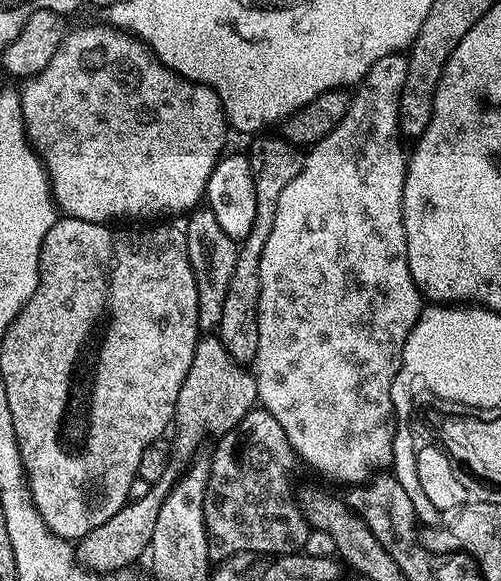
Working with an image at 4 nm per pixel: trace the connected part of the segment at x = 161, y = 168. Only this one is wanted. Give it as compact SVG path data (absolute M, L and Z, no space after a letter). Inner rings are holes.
M104 23L104 91L100 89L100 95L104 95L104 103L100 101L100 107L98 107L98 101L92 101L92 97L88 97L88 101L82 101L80 105L84 105L82 109L86 111L84 113L86 117L98 117L98 119L102 117L104 119L104 153L84 153L84 149L82 149L80 151L80 161L76 159L76 163L68 163L68 159L66 159L66 165L64 163L62 163L62 167L54 165L52 170L50 170L50 165L43 165L44 172L48 174L48 183L57 210L66 217L77 217L87 221L108 223L111 222L111 217L152 217L148 219L164 219L167 218L164 217L167 213L181 213L181 215L184 215L197 208L205 196L208 180L214 171L216 162L220 160L225 152L224 136L230 133L230 126L227 117L224 116L224 108L220 102L220 96L209 85L203 85L178 75L173 69L162 64L160 58L140 38L134 37L131 33L115 28L108 23Z

